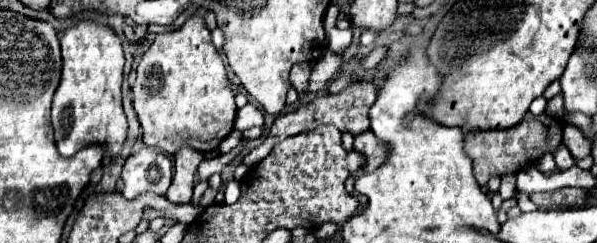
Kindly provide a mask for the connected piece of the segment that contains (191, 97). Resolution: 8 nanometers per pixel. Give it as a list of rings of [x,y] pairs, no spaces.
[[[189,17],[179,31],[159,33],[137,67],[137,79],[131,91],[133,109],[143,131],[143,143],[149,147],[159,147],[161,151],[169,153],[169,157],[173,157],[173,153],[177,153],[181,147],[191,147],[203,153],[213,151],[233,131],[237,107],[233,101],[233,91],[227,85],[225,63],[213,47],[209,35],[211,31],[205,27],[203,17]]]

